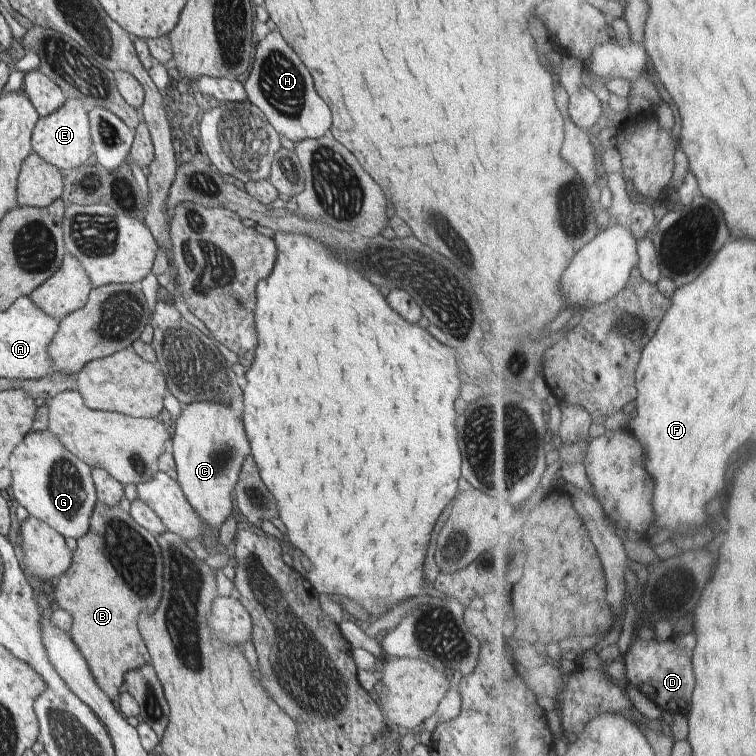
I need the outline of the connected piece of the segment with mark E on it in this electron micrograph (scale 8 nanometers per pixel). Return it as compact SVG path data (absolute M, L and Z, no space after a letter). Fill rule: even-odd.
M68 98L56 112L40 117L32 133L32 148L40 158L44 158L58 170L72 170L86 160L91 160L93 144L90 136L90 120L82 100Z

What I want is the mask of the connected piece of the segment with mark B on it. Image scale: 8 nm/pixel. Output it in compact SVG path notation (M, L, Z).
M98 501L89 520L88 534L77 538L70 568L62 574L54 589L55 607L66 610L72 616L70 634L78 650L86 659L96 684L117 703L124 672L136 670L148 663L150 653L138 630L140 614L154 614L162 596L162 551L156 537L144 530L130 514L120 506L106 506Z

